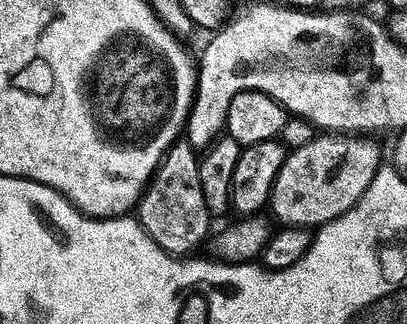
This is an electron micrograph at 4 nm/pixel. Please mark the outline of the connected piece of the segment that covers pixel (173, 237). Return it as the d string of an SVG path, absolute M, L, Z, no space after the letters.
M179 143L167 154L158 173L148 184L143 200L137 206L140 226L157 242L164 252L174 258L187 259L203 245L207 236L212 236L213 218L207 210L207 200L201 181L200 158L190 144Z

